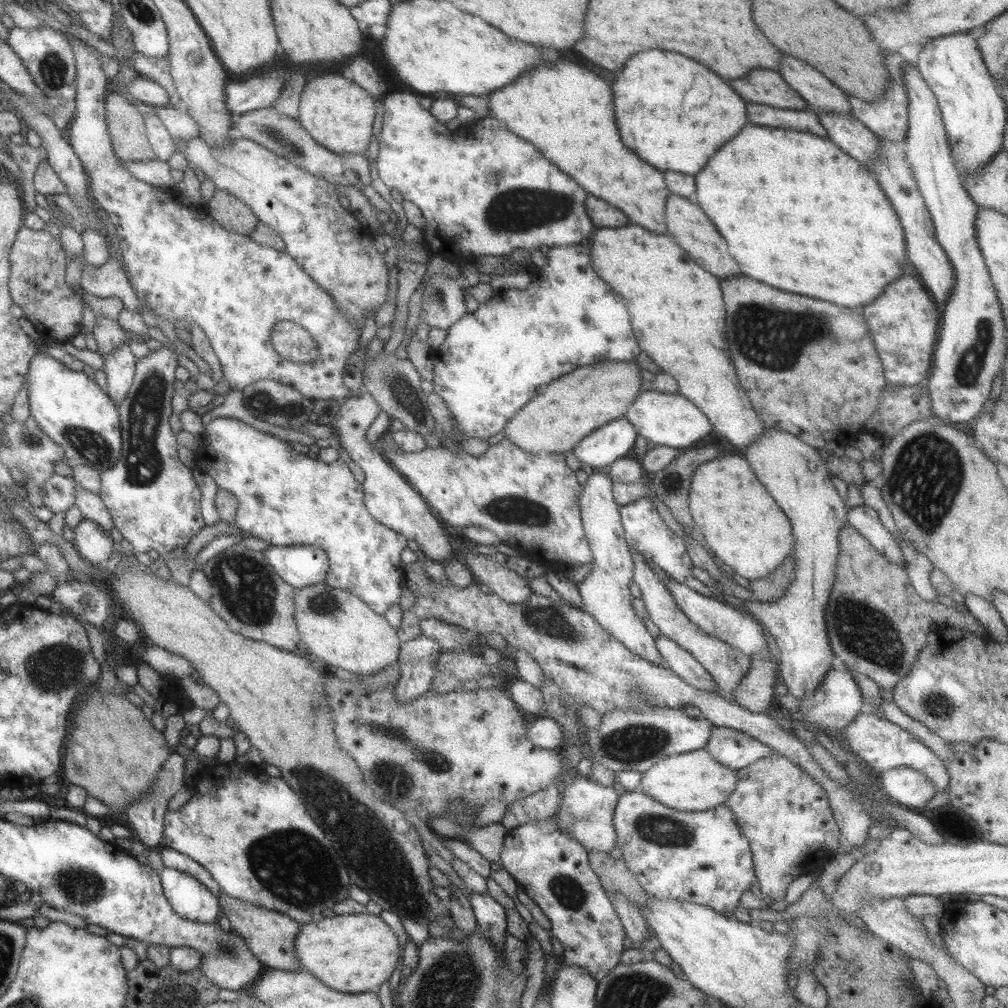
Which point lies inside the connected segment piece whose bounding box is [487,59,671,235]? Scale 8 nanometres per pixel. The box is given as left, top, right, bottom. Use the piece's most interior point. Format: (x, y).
(566, 111)

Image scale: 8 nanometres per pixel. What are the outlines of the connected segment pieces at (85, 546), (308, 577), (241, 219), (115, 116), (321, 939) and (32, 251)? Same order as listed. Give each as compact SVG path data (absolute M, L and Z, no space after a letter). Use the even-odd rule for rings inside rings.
M83 518L74 530L76 538L74 546L84 560L90 564L103 566L114 550L114 540L111 532L104 530L102 526L93 520Z
M272 545L263 553L274 570L295 589L325 582L329 558L322 548Z
M216 190L206 208L212 218L228 232L250 236L259 223L259 218L246 203L222 190Z
M111 89L105 103L108 130L116 156L126 162L156 159L156 152L148 140L145 117L132 101Z
M368 912L338 915L328 913L320 922L301 926L296 936L296 957L302 970L340 992L378 990L391 977L400 958L400 942L380 915Z
M22 226L13 242L9 259L11 264L9 289L13 303L22 308L24 316L49 342L55 340L71 342L74 336L80 333L82 327L83 302L80 295L65 281L67 257L61 243L47 229L35 231L27 226Z

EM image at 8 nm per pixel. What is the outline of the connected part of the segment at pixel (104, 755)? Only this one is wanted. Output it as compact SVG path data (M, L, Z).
M100 687L92 688L92 692L88 692L80 705L76 706L76 716L70 720L59 776L62 781L84 787L90 796L110 805L117 813L125 813L125 808L130 803L143 799L153 789L157 772L170 754L174 754L174 749L169 747L163 733L152 725L141 708L126 699L125 695L103 693Z

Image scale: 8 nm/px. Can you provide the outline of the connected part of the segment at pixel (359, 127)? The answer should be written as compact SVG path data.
M328 74L308 80L299 104L299 121L318 144L334 154L362 154L373 139L372 124L376 118L374 96L359 81L347 79L343 74Z

